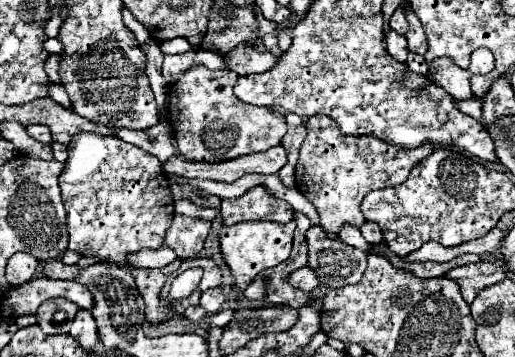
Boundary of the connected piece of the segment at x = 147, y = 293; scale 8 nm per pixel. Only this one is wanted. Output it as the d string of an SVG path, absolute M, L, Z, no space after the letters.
M175 259L173 263L169 263L167 267L161 267L161 269L133 269L133 277L135 277L135 283L137 283L137 289L139 293L143 295L145 299L145 315L147 315L147 321L149 323L159 323L159 321L165 321L165 319L171 319L175 315L167 313L167 311L159 311L161 307L161 299L159 299L159 291L163 287L163 283L167 281L167 277L179 269L181 265L181 259Z

